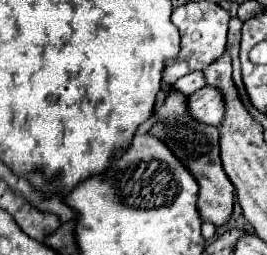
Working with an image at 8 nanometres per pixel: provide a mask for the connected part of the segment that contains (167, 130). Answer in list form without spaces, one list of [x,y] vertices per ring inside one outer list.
[[[171,91],[167,95],[165,103],[155,109],[155,113],[159,117],[163,117],[163,119],[157,121],[151,127],[151,133],[155,137],[159,137],[161,141],[167,141],[167,145],[171,145],[173,153],[191,169],[191,173],[199,181],[197,209],[199,209],[201,219],[213,223],[215,227],[223,227],[223,225],[227,225],[227,221],[233,215],[233,191],[235,189],[233,189],[233,183],[229,181],[229,177],[225,175],[225,171],[221,167],[219,131],[217,131],[217,127],[199,125],[197,121],[191,121],[191,117],[187,117],[185,101],[187,101],[185,95],[181,95],[179,91]]]

